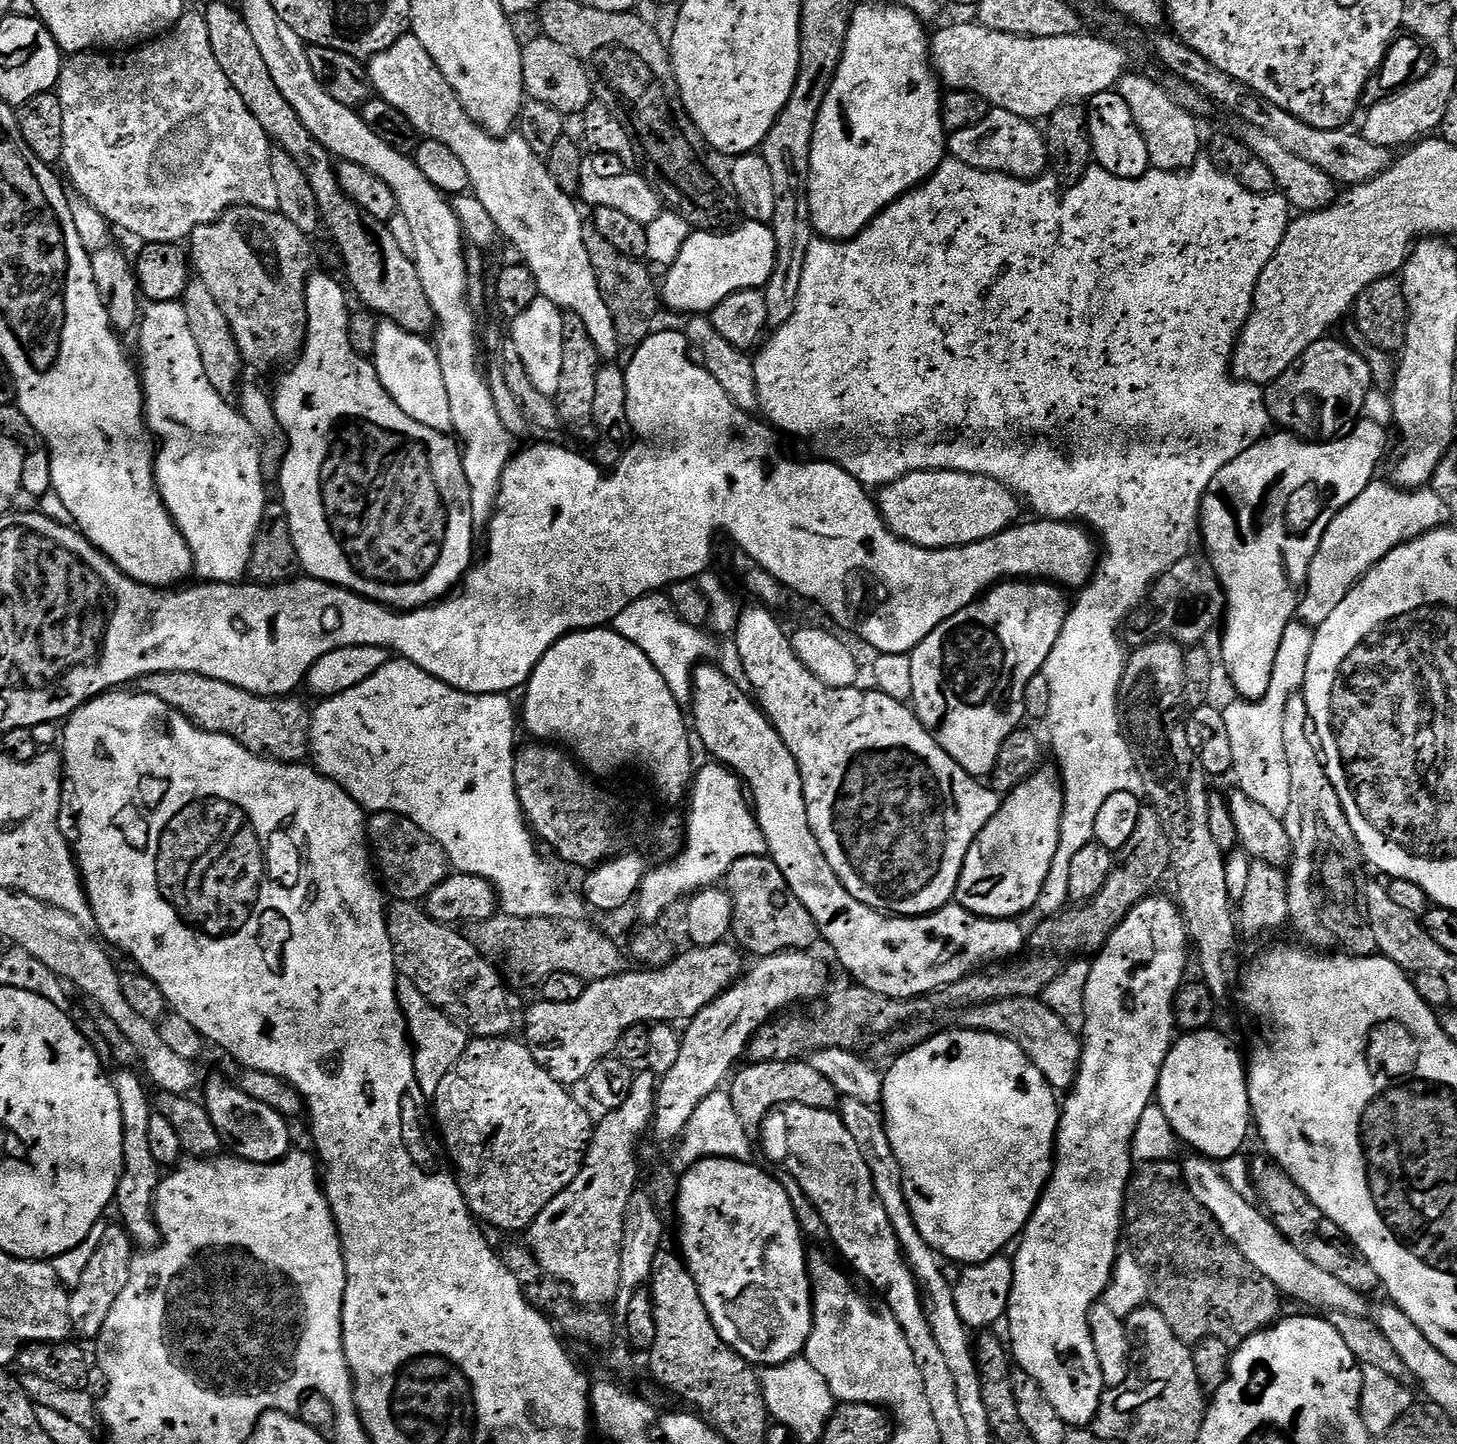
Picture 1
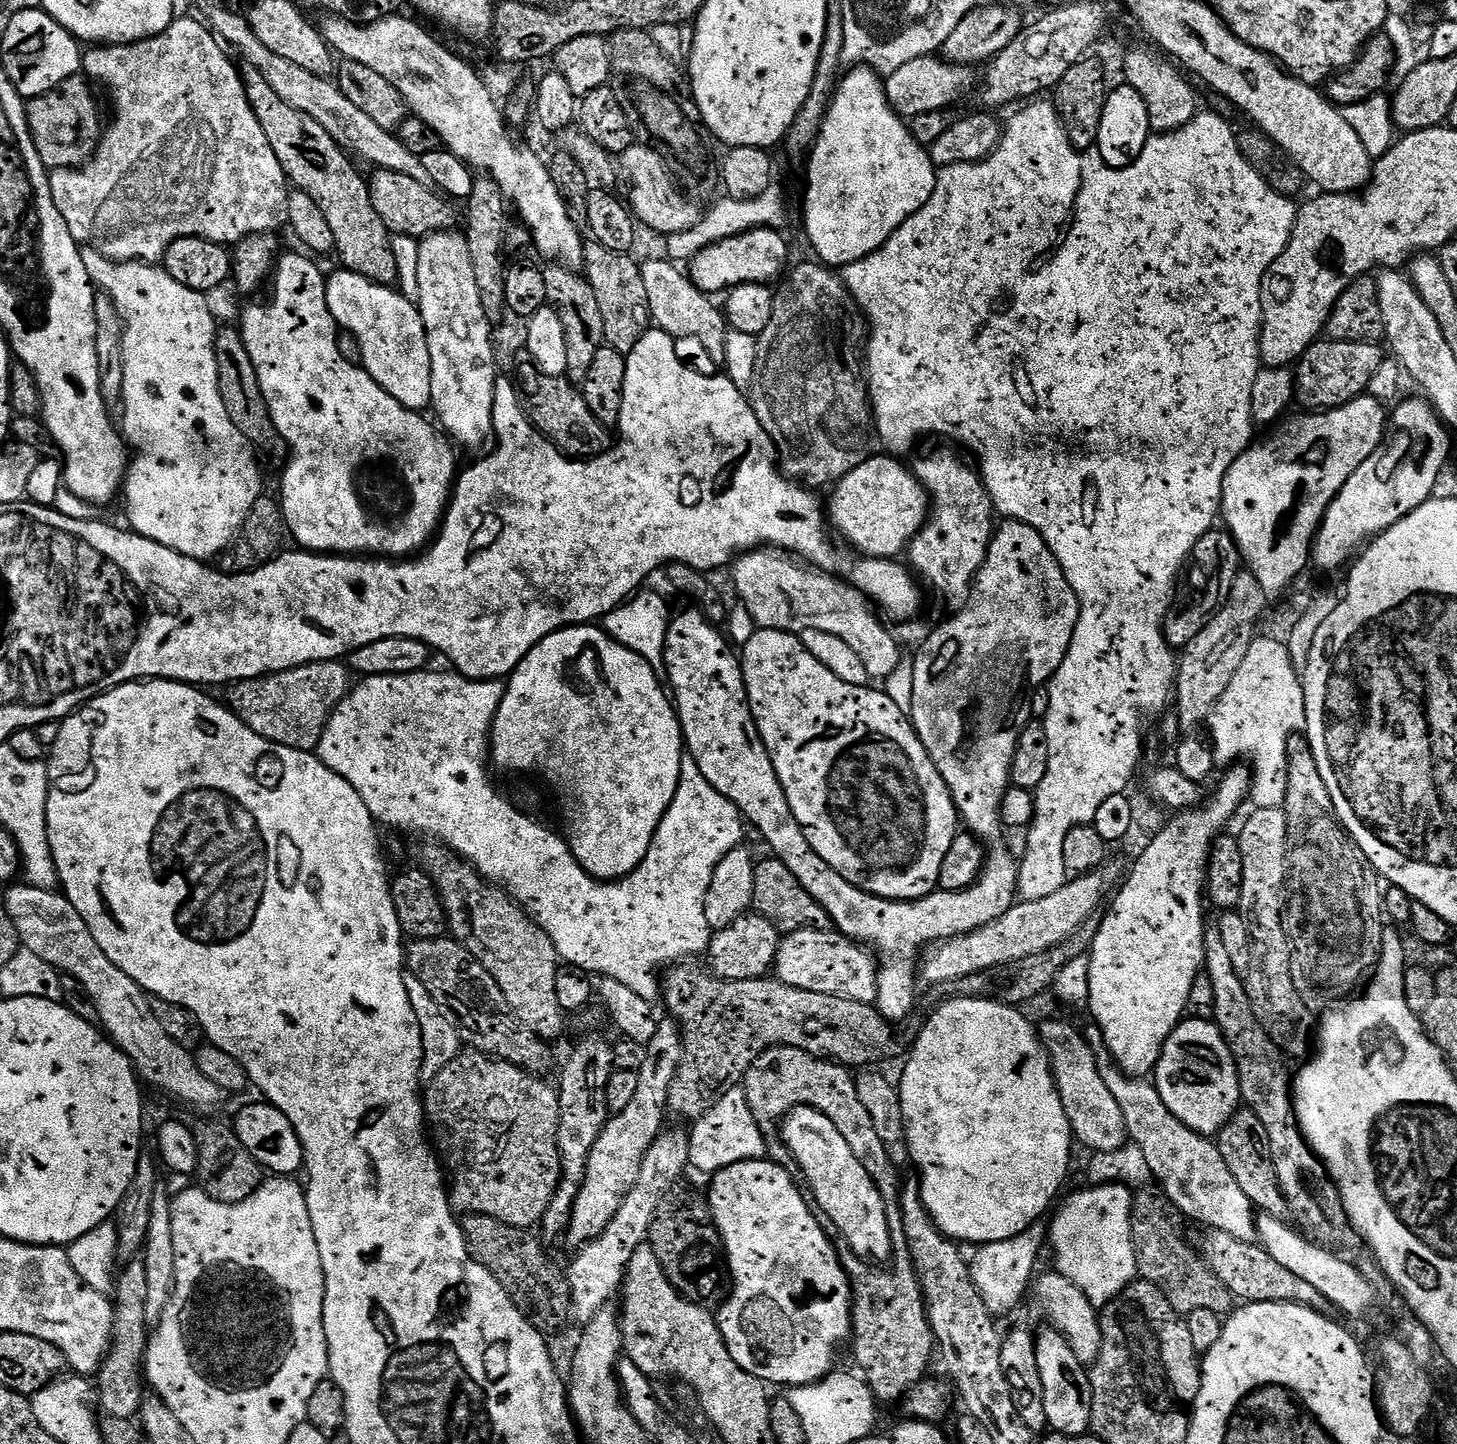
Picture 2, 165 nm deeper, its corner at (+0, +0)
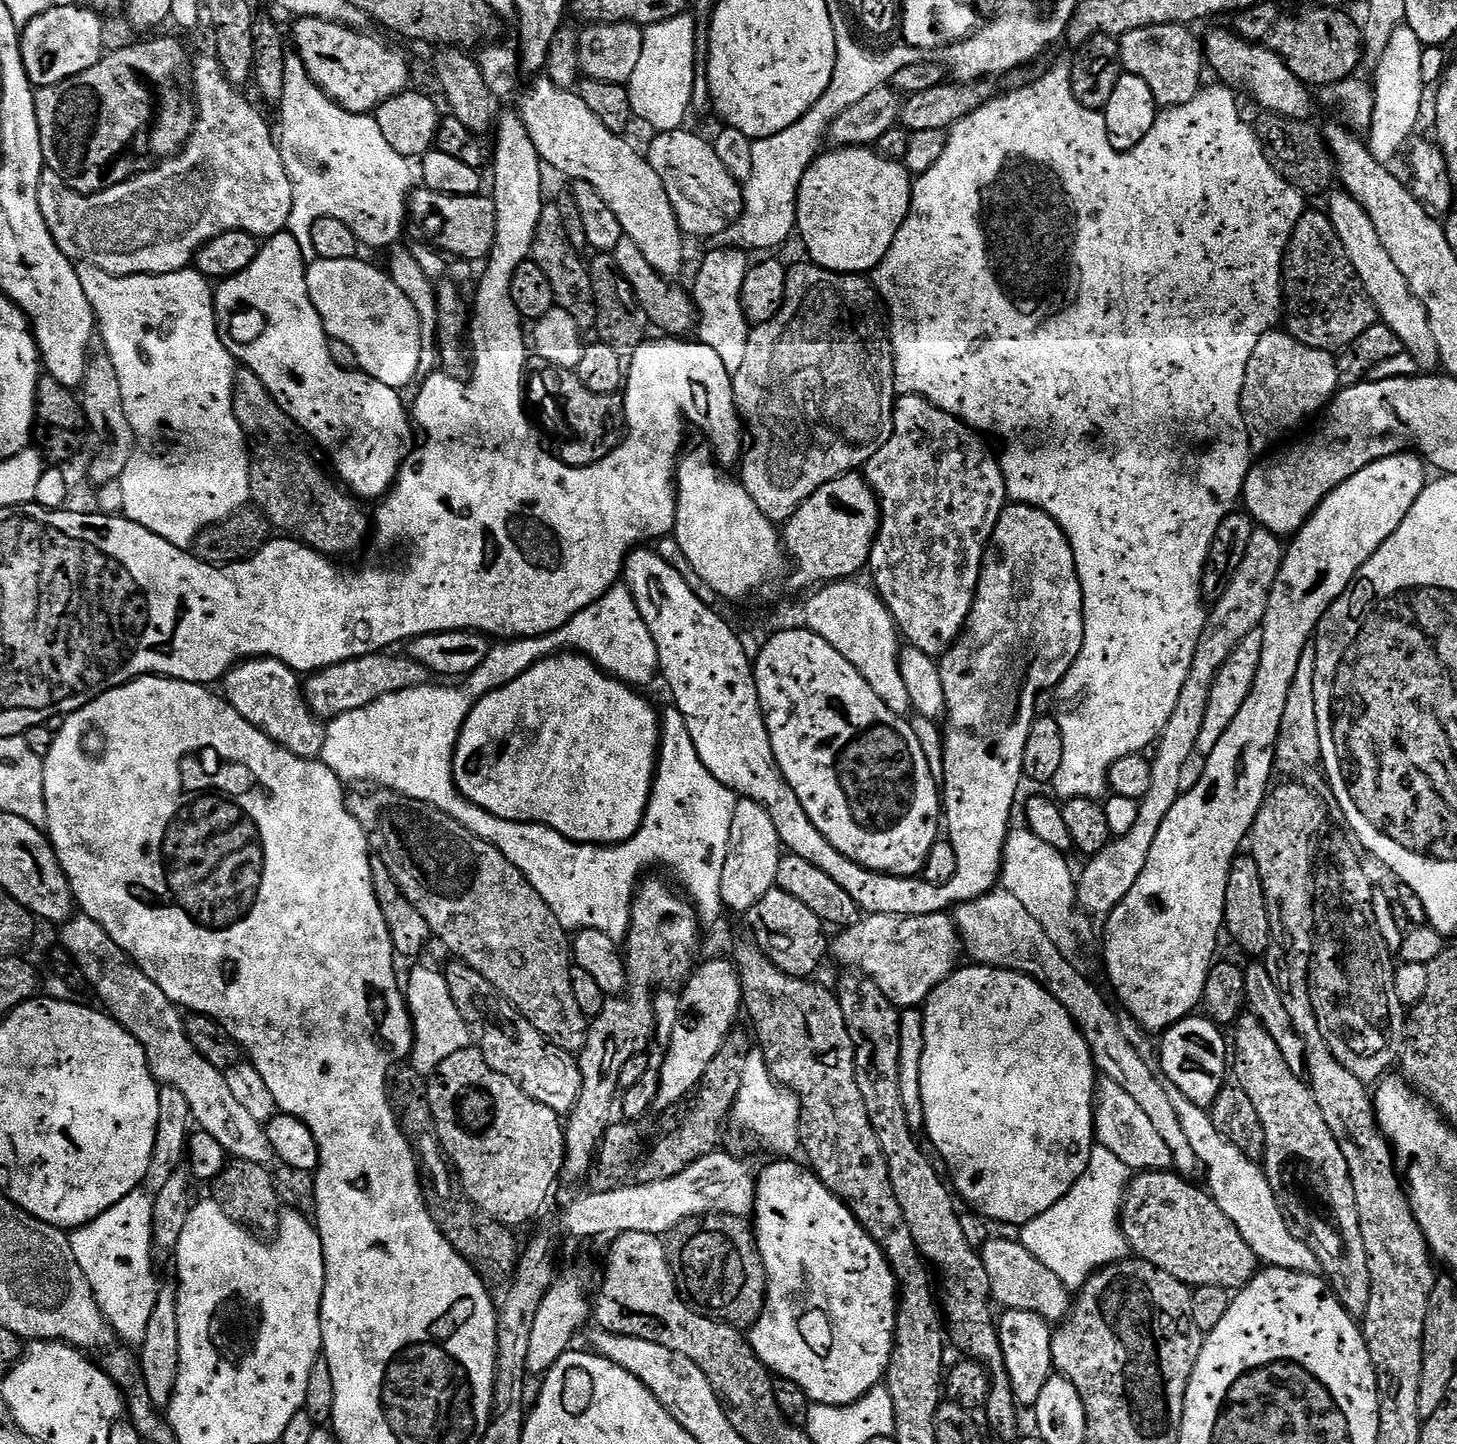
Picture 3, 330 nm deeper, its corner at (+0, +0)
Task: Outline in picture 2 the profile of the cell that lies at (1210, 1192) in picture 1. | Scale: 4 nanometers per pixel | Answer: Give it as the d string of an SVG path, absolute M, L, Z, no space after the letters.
M1095 1022L1089 1023L1089 1028L1085 1027L1083 1033L1102 1074L1102 1082L1110 1086L1110 1094L1114 1094L1120 1103L1131 1143L1141 1148L1152 1171L1153 1181L1159 1185L1177 1212L1189 1221L1197 1220L1200 1224L1208 1224L1204 1226L1209 1229L1230 1234L1230 1238L1253 1243L1257 1239L1257 1213L1250 1198L1242 1192L1234 1174L1223 1161L1217 1145L1209 1137L1200 1136L1190 1130L1190 1126L1178 1122L1178 1118L1166 1110L1166 1102L1162 1102L1160 1089L1155 1083L1124 1075L1102 1038L1102 1030Z

